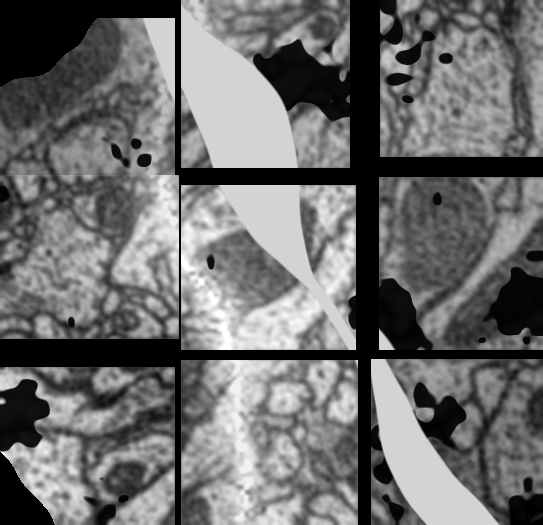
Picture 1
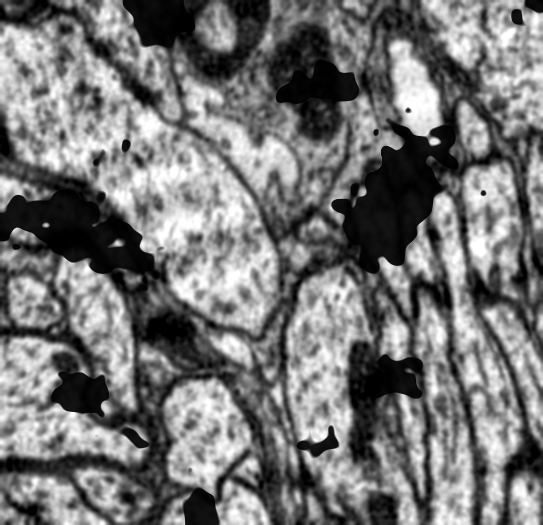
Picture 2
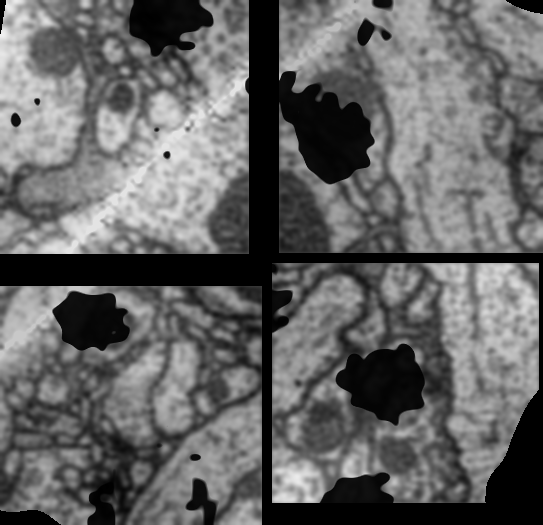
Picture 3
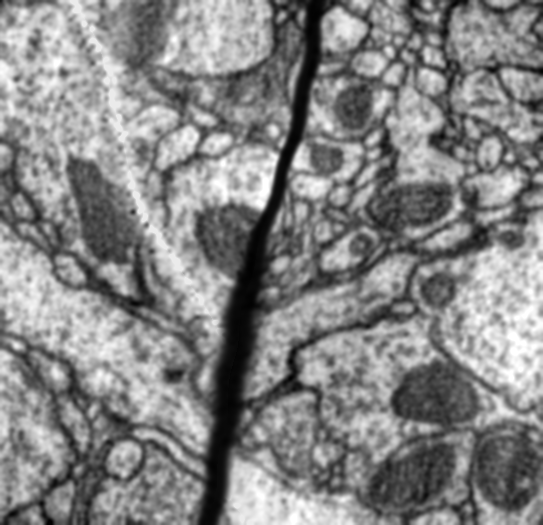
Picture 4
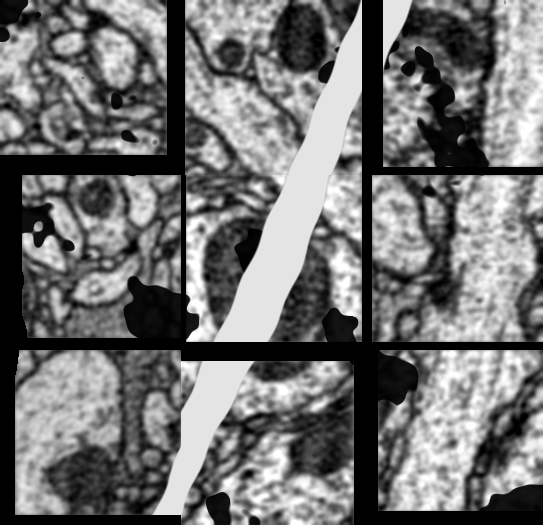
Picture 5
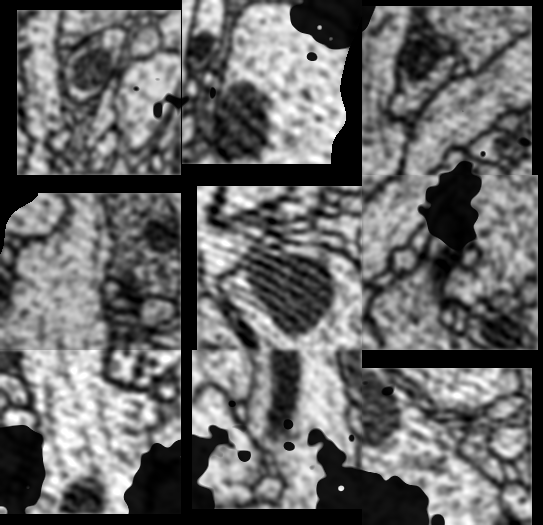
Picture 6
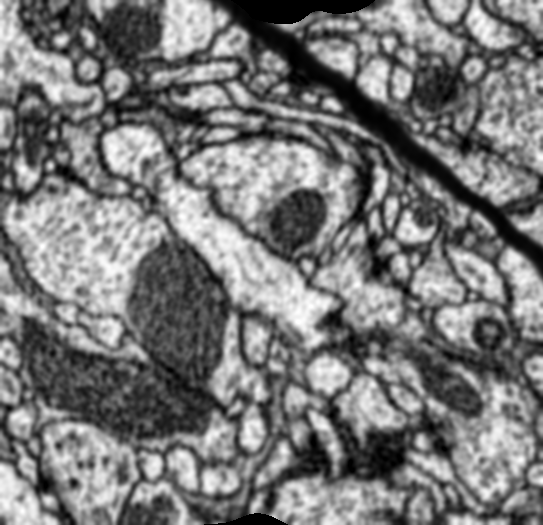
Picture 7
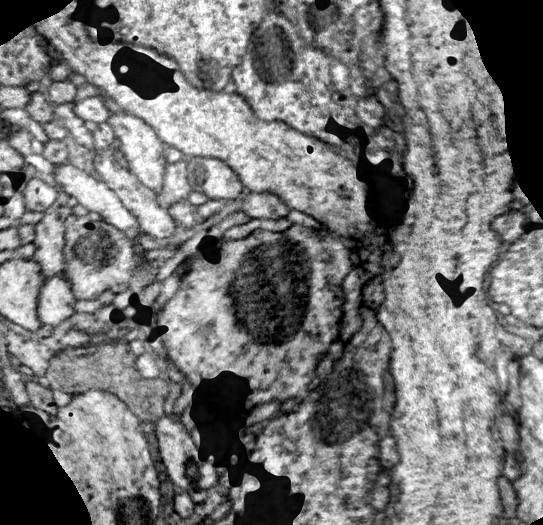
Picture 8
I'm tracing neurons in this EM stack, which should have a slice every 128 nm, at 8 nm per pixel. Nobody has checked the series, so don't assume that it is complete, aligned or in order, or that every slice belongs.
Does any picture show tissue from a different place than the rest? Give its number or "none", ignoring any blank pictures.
2

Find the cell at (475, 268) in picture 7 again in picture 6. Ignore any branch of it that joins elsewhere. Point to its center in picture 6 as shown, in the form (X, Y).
(508, 122)

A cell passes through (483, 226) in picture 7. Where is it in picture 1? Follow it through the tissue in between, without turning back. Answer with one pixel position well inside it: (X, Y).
(47, 331)

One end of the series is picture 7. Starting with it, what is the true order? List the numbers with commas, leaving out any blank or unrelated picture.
7, 1, 6, 3, 8, 5, 4

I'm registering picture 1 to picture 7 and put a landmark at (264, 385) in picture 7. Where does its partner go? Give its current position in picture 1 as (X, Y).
(342, 373)

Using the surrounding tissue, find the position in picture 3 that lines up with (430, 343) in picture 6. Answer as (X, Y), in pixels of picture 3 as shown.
(114, 399)

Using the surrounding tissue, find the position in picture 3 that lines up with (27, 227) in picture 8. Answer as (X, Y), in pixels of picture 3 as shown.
(38, 366)

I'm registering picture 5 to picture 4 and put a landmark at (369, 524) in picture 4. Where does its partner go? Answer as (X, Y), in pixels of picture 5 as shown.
(521, 70)

